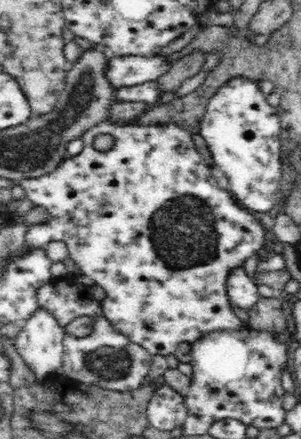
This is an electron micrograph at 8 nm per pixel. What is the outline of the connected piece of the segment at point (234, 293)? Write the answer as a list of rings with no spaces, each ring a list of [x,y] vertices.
[[[243,264],[232,266],[226,278],[225,290],[232,305],[248,309],[259,298],[257,285]]]

